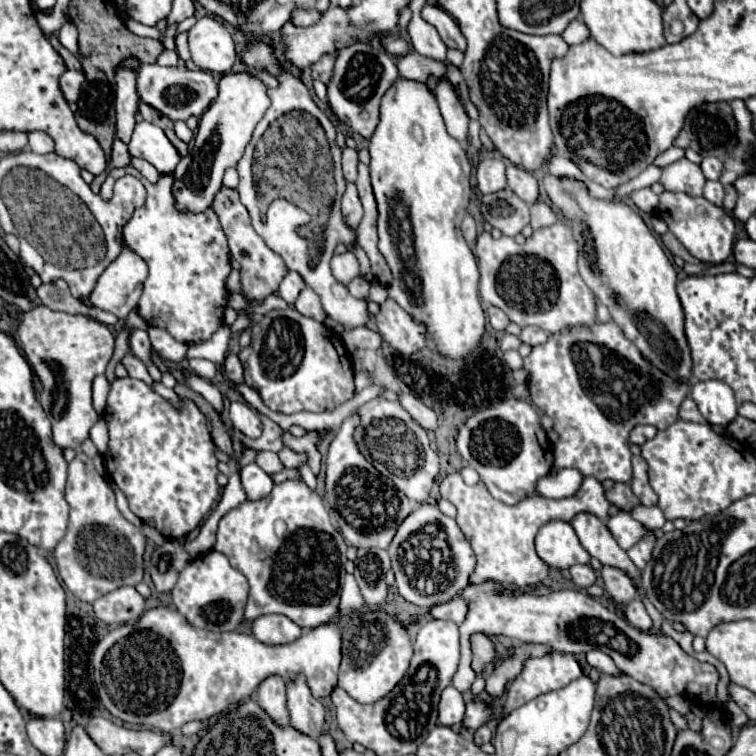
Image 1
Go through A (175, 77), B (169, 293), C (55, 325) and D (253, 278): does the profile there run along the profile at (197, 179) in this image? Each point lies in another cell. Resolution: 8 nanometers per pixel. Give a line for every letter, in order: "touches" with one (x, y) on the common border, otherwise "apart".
A: touches (212, 101)
B: touches (183, 208)
C: apart
D: touches (215, 195)

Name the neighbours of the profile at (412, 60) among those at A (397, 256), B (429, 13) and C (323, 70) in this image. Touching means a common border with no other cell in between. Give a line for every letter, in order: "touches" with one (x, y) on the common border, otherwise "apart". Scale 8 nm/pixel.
A: touches (413, 78)
B: apart
C: apart

